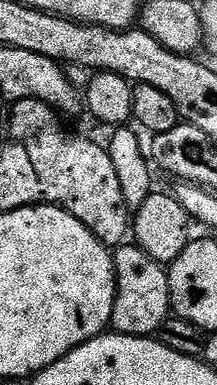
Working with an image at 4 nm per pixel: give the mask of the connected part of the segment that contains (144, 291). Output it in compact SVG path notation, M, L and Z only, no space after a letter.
M126 242L113 252L113 265L117 270L117 297L113 307L114 333L122 336L152 337L171 316L171 286L166 265L155 262L151 254Z

